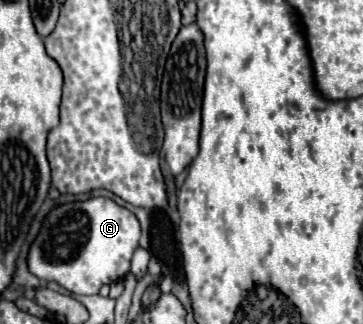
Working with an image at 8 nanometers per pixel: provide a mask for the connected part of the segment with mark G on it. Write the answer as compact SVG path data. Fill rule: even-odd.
M110 198L68 202L48 212L36 240L30 244L26 264L36 278L56 282L72 294L98 294L102 284L118 282L130 270L140 236L136 216Z

